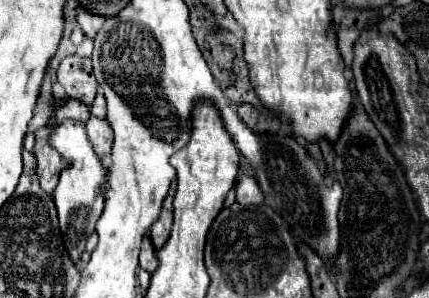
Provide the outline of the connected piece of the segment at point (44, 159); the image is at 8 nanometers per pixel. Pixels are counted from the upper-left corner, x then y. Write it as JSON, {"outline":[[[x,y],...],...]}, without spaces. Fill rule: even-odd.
{"outline":[[[41,127],[35,137],[37,137],[37,145],[35,145],[35,157],[37,157],[37,173],[39,173],[39,181],[41,181],[41,189],[45,193],[53,193],[55,185],[57,185],[57,179],[59,179],[59,173],[61,169],[67,167],[65,159],[59,157],[57,151],[53,151],[49,145],[47,145],[47,135],[49,131],[45,127]]]}

